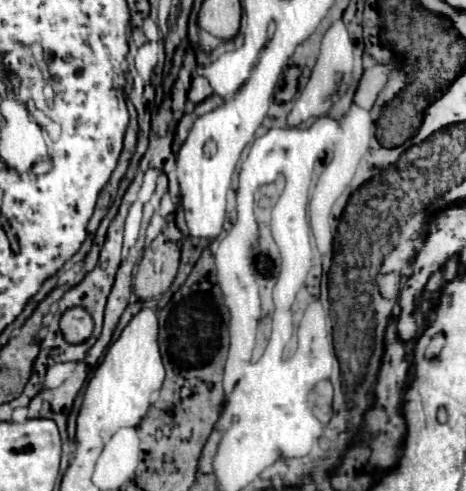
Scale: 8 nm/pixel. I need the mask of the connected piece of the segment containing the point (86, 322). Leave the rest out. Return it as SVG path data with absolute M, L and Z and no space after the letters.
M80 307L68 309L60 319L60 331L62 331L64 339L72 345L78 345L78 343L84 343L86 339L90 339L92 325L94 325L92 317L88 315L86 309L80 309Z

